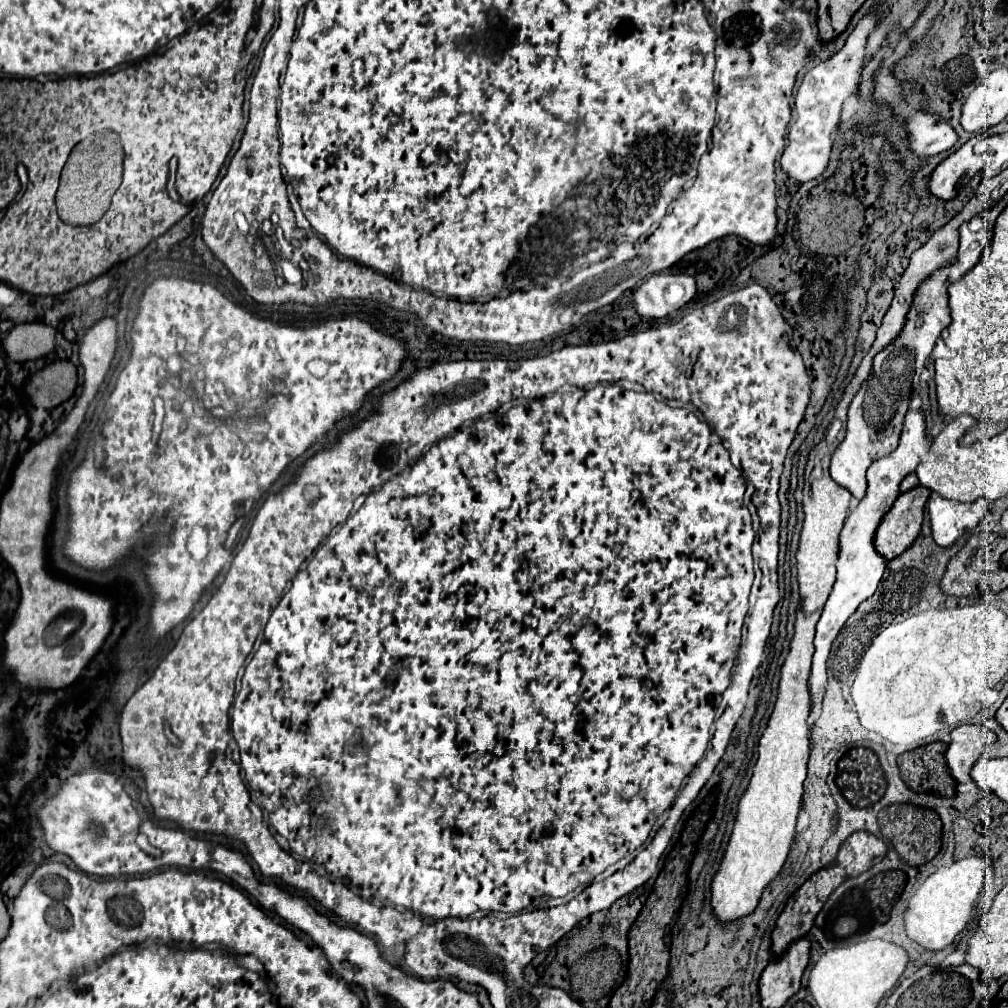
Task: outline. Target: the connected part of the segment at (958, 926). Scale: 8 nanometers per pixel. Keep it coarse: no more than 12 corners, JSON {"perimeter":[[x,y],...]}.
{"perimeter":[[966,857],[932,873],[904,927],[946,949],[972,919],[992,863]]}

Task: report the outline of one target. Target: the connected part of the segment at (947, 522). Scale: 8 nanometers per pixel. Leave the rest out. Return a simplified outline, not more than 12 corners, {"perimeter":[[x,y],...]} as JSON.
{"perimeter":[[932,493],[928,513],[932,537],[950,547],[974,529],[988,511],[974,503]]}

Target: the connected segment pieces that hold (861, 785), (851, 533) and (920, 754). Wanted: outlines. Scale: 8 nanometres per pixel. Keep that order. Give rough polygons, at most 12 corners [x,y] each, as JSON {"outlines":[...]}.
{"outlines":[[[850,749],[836,785],[854,807],[880,801],[886,779],[876,753]],[[904,421],[868,467],[868,491],[840,533],[838,575],[816,627],[812,705],[832,641],[886,569],[874,537],[900,481],[928,451]],[[942,741],[898,757],[902,781],[914,793],[952,797],[952,777]]]}

